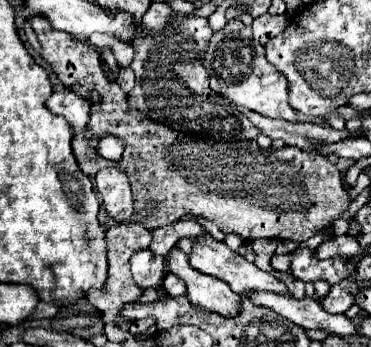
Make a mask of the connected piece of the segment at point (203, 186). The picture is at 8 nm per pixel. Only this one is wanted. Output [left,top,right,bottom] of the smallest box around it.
[31,16,349,242]

